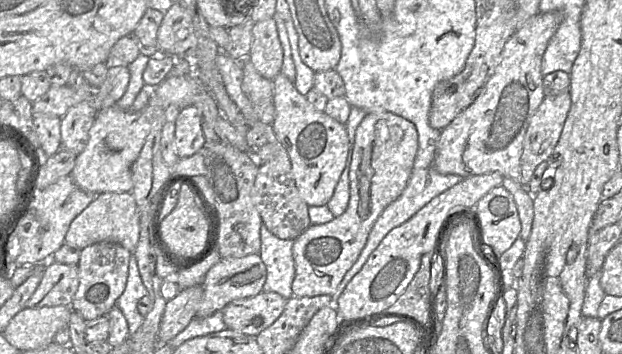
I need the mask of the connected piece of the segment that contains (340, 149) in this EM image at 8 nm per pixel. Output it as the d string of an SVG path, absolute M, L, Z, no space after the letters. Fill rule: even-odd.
M282 73L274 78L273 85L275 119L272 128L288 153L299 195L308 206L325 206L332 198L345 168L349 147L346 125L324 111L317 111Z

